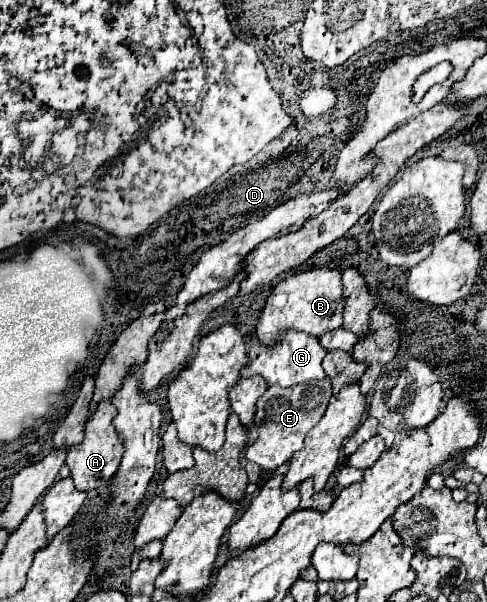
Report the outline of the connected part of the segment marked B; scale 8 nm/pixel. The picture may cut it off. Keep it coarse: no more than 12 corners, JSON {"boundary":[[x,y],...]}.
{"boundary":[[342,272],[282,278],[266,300],[258,340],[294,328],[322,336],[342,326]]}

